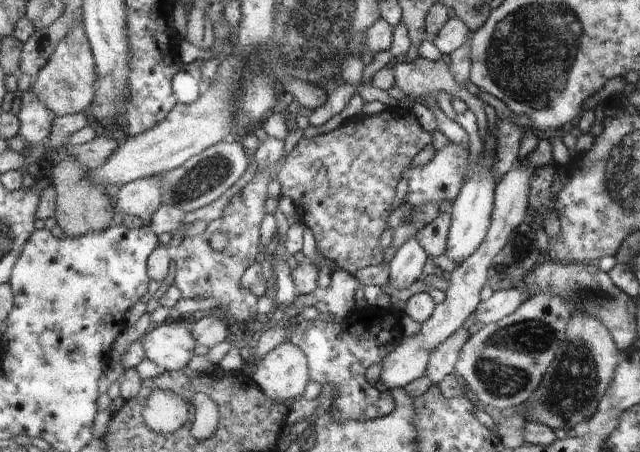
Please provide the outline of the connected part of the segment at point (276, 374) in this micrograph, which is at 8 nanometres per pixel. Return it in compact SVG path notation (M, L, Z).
M286 341L258 364L252 376L269 399L296 401L308 383L308 357L297 345Z

